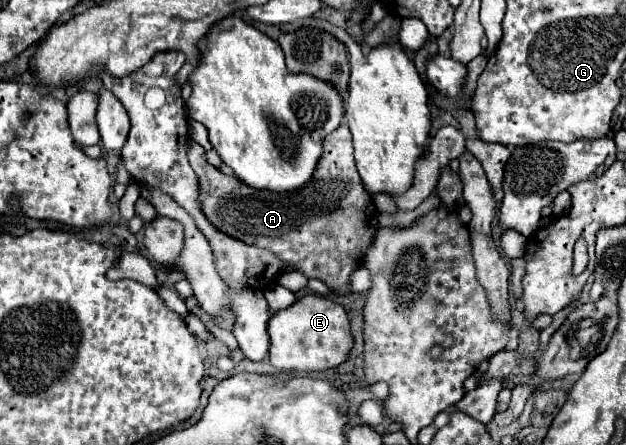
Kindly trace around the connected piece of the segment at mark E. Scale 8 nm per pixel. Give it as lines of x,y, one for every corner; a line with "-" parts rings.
305,295
295,305
277,311
269,321
269,361
279,371
325,371
347,361
353,335
345,309
321,295

